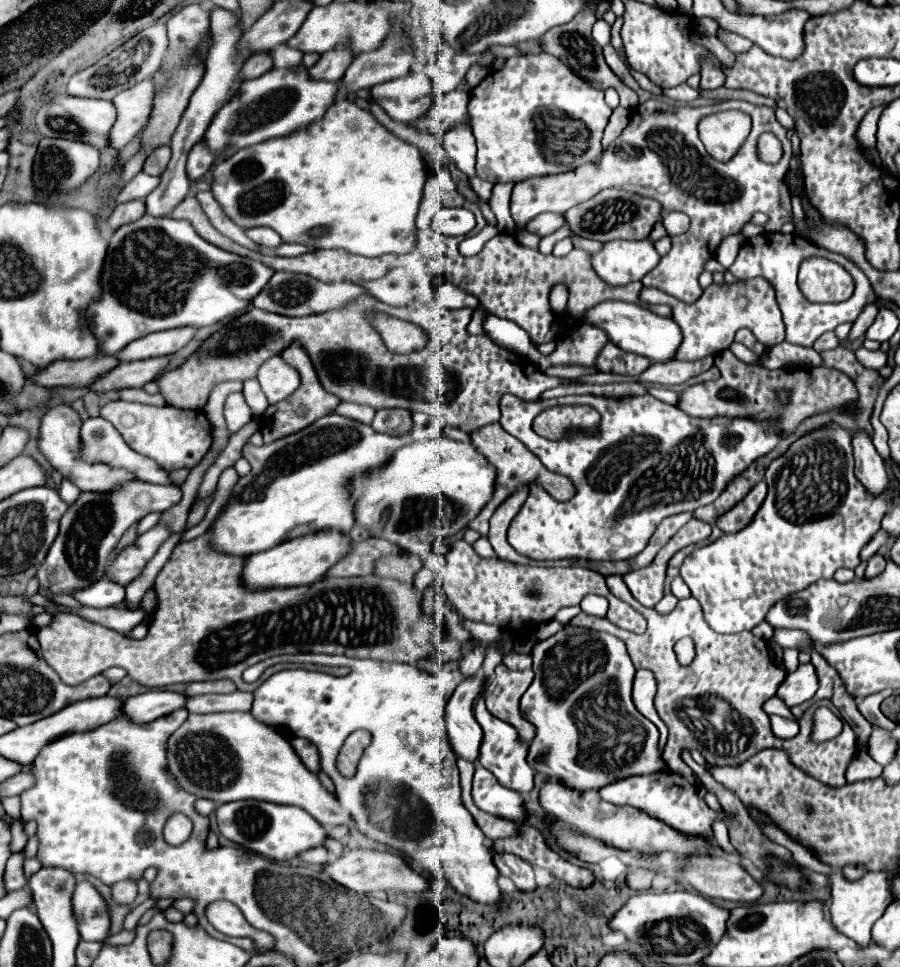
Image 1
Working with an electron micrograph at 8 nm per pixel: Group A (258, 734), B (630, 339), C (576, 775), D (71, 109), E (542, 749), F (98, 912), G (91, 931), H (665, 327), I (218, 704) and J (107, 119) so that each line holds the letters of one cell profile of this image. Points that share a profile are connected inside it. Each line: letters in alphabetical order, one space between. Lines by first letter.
A
B H
C E
D J
F G
I

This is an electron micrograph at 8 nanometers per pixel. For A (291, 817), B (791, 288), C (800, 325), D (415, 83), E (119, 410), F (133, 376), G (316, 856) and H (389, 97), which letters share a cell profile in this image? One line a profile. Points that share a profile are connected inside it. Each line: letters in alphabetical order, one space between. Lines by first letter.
A
B C
D H
E
F
G

